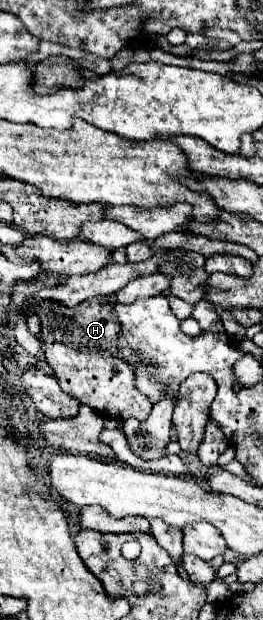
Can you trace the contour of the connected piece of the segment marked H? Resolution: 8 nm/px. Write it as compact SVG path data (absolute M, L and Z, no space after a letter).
M99 300L81 302L75 308L65 308L57 302L43 302L37 312L41 318L45 358L63 392L79 398L107 418L145 420L149 416L151 404L133 386L133 370L115 356L119 322L113 306L99 304Z

